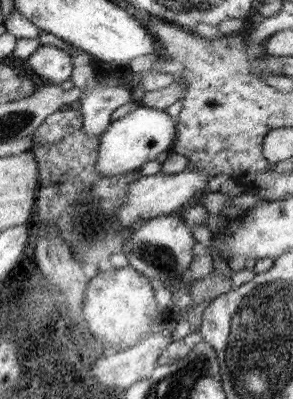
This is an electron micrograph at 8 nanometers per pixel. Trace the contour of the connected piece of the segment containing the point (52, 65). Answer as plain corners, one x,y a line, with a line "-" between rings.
42,44
42,47
38,47
26,59
26,69
39,87
50,87
59,86
62,81
70,79
74,71
74,64
72,64
72,57
64,50

